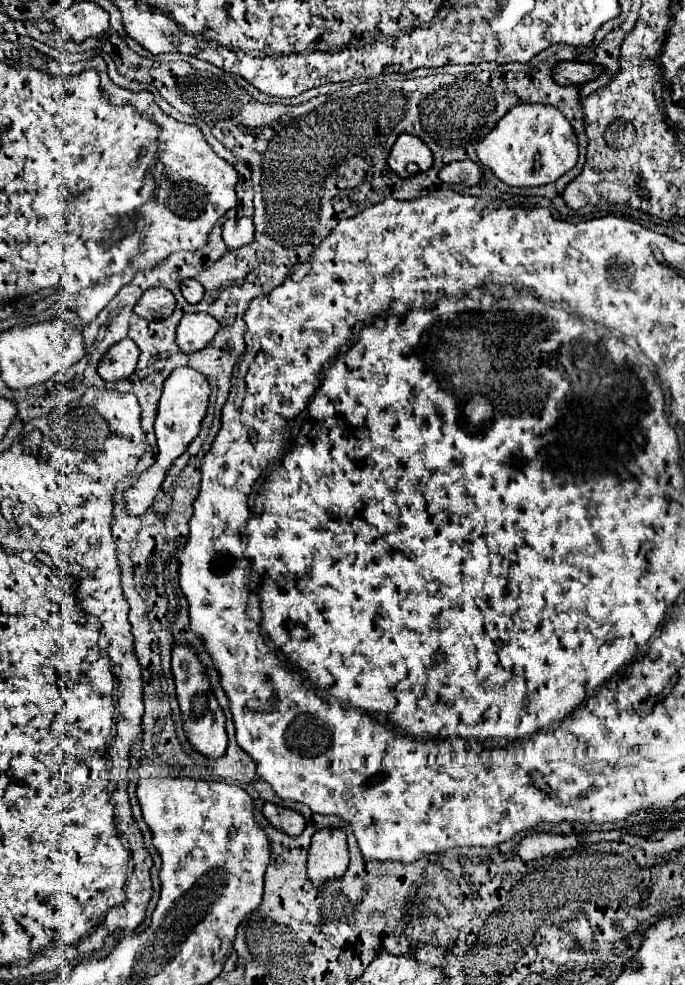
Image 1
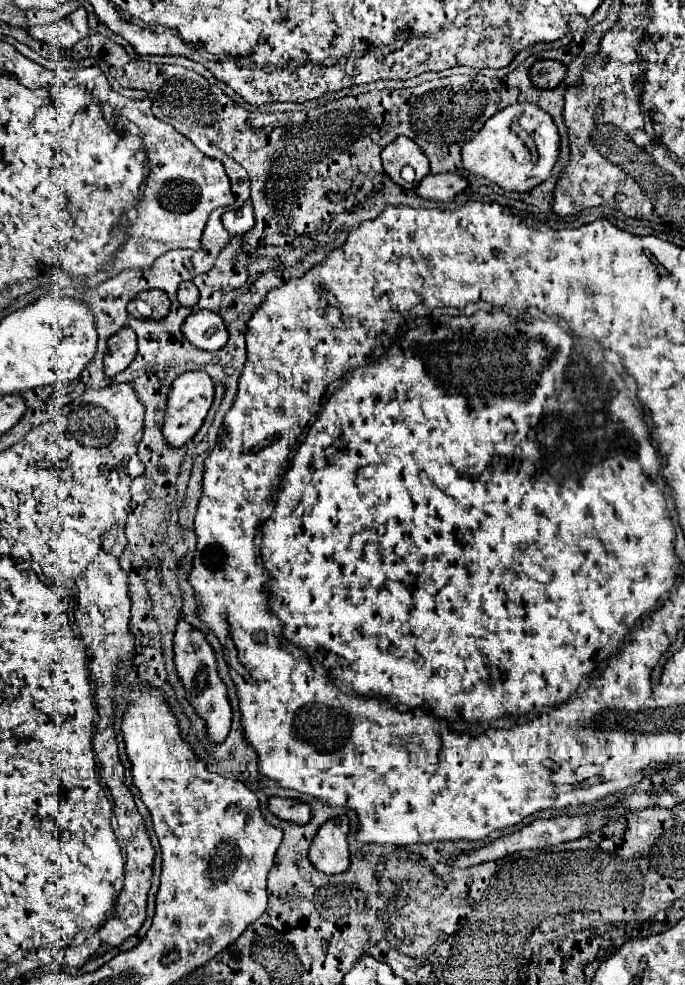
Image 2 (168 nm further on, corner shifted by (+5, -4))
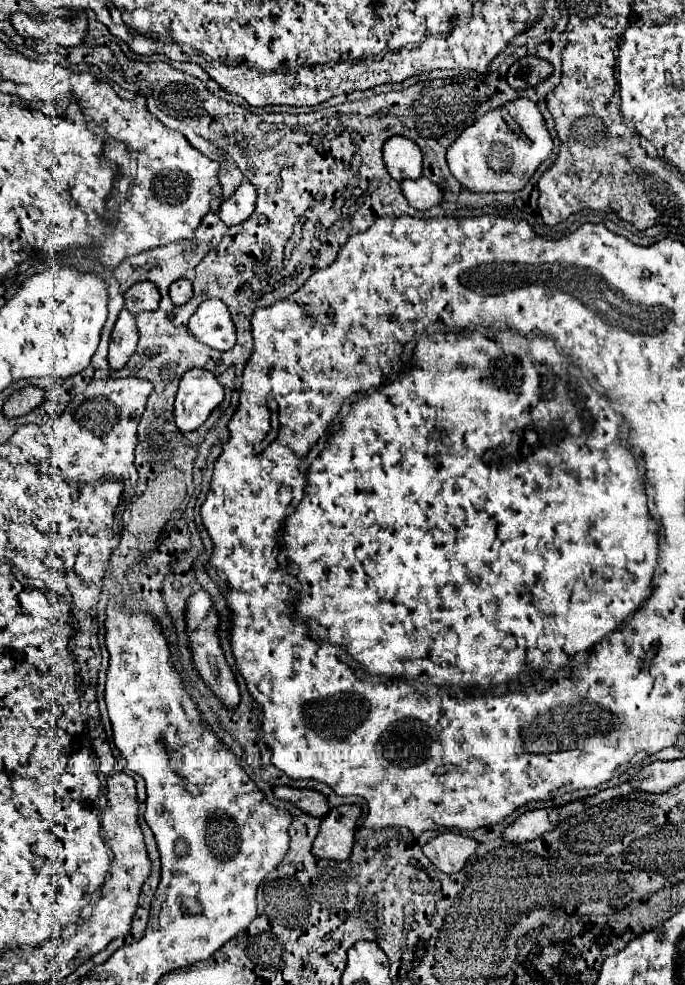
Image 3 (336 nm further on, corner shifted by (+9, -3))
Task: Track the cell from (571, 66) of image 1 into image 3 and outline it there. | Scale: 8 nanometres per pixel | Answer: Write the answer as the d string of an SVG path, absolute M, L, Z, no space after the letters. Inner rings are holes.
M523 56L515 64L511 64L507 72L507 82L515 90L527 90L531 86L537 86L541 80L547 78L551 70L551 64L537 56Z

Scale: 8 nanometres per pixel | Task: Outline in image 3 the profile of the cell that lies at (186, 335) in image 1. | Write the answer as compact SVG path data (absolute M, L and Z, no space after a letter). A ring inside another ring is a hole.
M205 300L189 320L189 332L215 350L231 350L235 346L235 324L229 308L221 300Z

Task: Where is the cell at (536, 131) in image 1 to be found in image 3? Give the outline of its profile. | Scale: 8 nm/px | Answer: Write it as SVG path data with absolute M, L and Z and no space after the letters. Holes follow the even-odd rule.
M517 98L467 126L447 148L445 158L451 174L469 192L519 192L537 166L551 154L551 148L553 140L535 102Z

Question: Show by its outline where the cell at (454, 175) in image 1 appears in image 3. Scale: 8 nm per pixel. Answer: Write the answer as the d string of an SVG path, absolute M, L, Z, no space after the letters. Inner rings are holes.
M423 176L417 180L403 180L401 188L403 188L405 198L415 210L429 210L431 206L439 204L439 198L443 196L439 186L435 186L431 180Z

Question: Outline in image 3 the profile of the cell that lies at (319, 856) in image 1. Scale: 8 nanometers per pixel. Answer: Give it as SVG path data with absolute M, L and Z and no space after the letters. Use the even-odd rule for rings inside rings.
M357 804L331 808L321 820L321 830L313 842L313 854L317 858L347 860L353 850L355 822L359 814L361 808Z

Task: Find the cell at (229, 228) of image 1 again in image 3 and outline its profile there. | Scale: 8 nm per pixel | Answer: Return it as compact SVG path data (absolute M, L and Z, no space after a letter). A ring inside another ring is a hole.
M243 182L231 198L223 200L219 216L227 226L235 226L247 220L247 216L253 214L257 200L257 188L251 182Z

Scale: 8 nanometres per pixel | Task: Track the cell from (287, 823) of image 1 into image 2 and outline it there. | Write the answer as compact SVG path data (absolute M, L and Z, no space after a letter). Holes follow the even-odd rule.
M271 797L269 799L269 811L283 819L283 821L291 821L297 825L305 825L309 821L309 807L301 801L295 799L283 799L283 797Z

